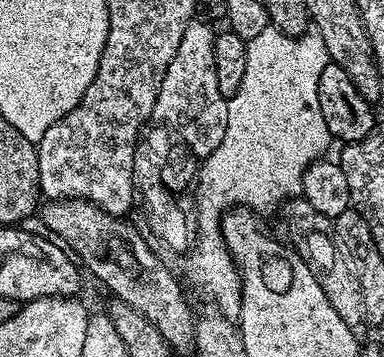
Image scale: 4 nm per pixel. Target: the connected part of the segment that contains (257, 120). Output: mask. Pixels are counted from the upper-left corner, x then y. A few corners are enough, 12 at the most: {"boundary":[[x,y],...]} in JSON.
{"boundary":[[325,39],[247,42],[221,147],[202,158],[193,288],[238,318],[224,213],[278,210],[333,145]]}

